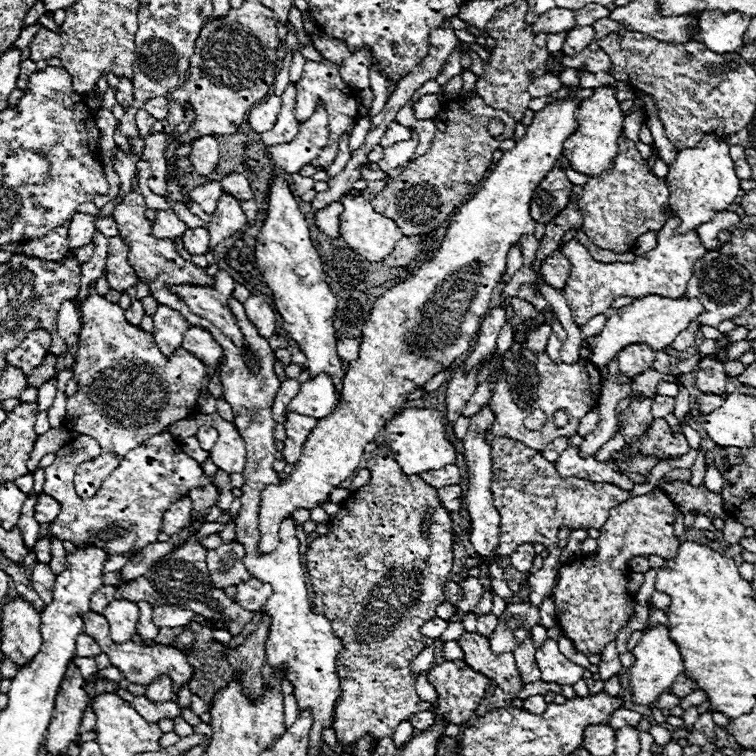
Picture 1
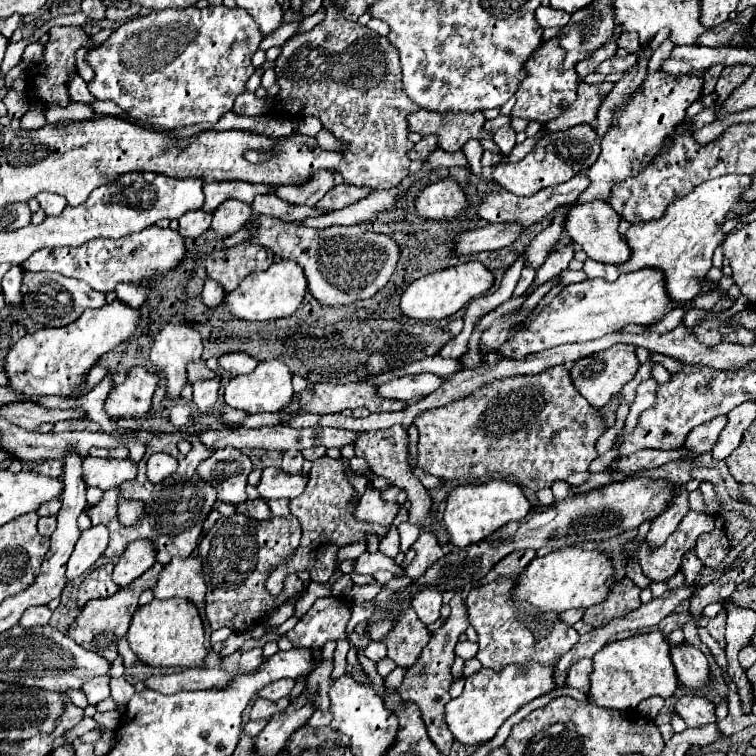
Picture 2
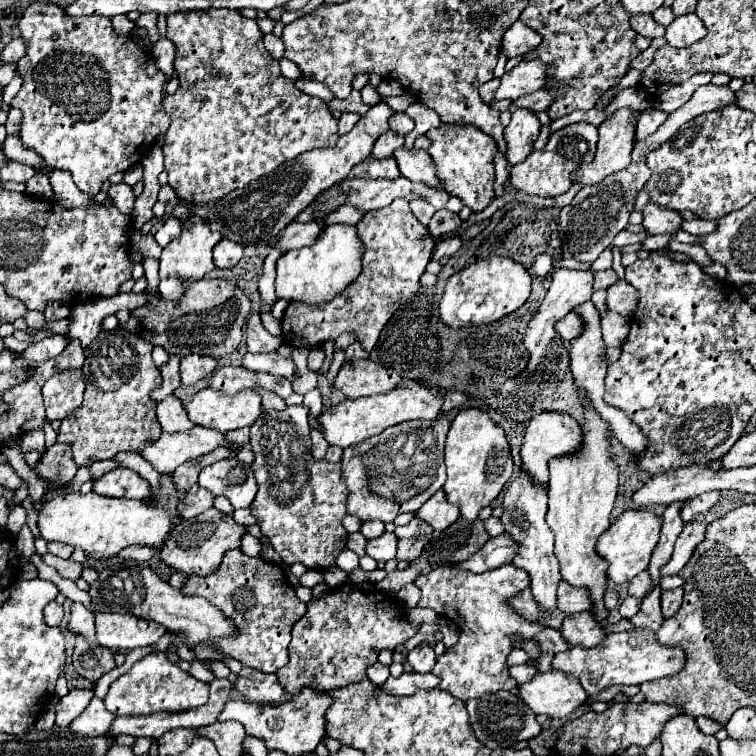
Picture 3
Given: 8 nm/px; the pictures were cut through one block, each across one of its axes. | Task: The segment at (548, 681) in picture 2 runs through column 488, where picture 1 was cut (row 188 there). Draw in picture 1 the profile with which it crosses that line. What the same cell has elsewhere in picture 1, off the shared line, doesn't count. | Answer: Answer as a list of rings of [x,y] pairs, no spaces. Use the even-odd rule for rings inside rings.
[[[706,134],[696,148],[688,148],[676,156],[668,166],[668,188],[670,188],[670,210],[680,218],[680,228],[676,232],[688,232],[700,224],[710,222],[718,212],[726,210],[740,194],[740,180],[734,172],[734,162],[728,154],[730,146],[718,142],[716,136]]]

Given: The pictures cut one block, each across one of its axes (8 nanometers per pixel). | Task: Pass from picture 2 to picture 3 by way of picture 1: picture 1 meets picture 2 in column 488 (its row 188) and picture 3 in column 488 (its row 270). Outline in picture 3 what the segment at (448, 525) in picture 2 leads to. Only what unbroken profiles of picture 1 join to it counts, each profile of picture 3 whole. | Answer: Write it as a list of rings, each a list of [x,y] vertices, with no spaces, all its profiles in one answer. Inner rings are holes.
[[[466,408],[456,414],[448,430],[444,460],[448,470],[444,492],[452,504],[460,506],[462,518],[470,522],[478,518],[478,512],[484,506],[492,504],[512,476],[512,456],[506,434],[502,426],[498,426],[486,412],[478,408]]]

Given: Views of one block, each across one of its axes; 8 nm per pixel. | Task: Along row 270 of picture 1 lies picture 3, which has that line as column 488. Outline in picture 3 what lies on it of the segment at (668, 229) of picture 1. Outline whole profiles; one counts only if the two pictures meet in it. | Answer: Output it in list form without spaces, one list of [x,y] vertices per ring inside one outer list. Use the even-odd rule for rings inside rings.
[[[506,564],[482,574],[472,574],[454,566],[440,566],[428,574],[418,576],[414,584],[422,590],[418,606],[432,608],[436,614],[450,618],[460,630],[458,644],[450,652],[438,656],[432,668],[432,674],[440,678],[438,688],[460,700],[476,698],[486,692],[510,690],[506,660],[512,648],[520,646],[524,640],[538,640],[538,648],[542,648],[542,652],[556,654],[568,650],[568,644],[558,630],[528,622],[508,606],[508,600],[516,596],[516,592],[522,592],[526,586],[530,586],[528,572],[516,568],[514,564]]]

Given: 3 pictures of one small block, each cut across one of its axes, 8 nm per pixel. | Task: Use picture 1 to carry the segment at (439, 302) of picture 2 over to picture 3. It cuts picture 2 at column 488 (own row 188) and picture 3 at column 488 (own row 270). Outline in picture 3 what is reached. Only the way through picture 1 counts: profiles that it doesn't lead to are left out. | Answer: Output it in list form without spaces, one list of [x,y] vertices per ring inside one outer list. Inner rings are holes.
[[[492,256],[488,260],[474,262],[468,268],[450,276],[444,288],[444,296],[440,300],[440,318],[452,328],[462,328],[468,324],[482,326],[512,314],[528,300],[528,296],[530,296],[528,270],[510,258]]]

